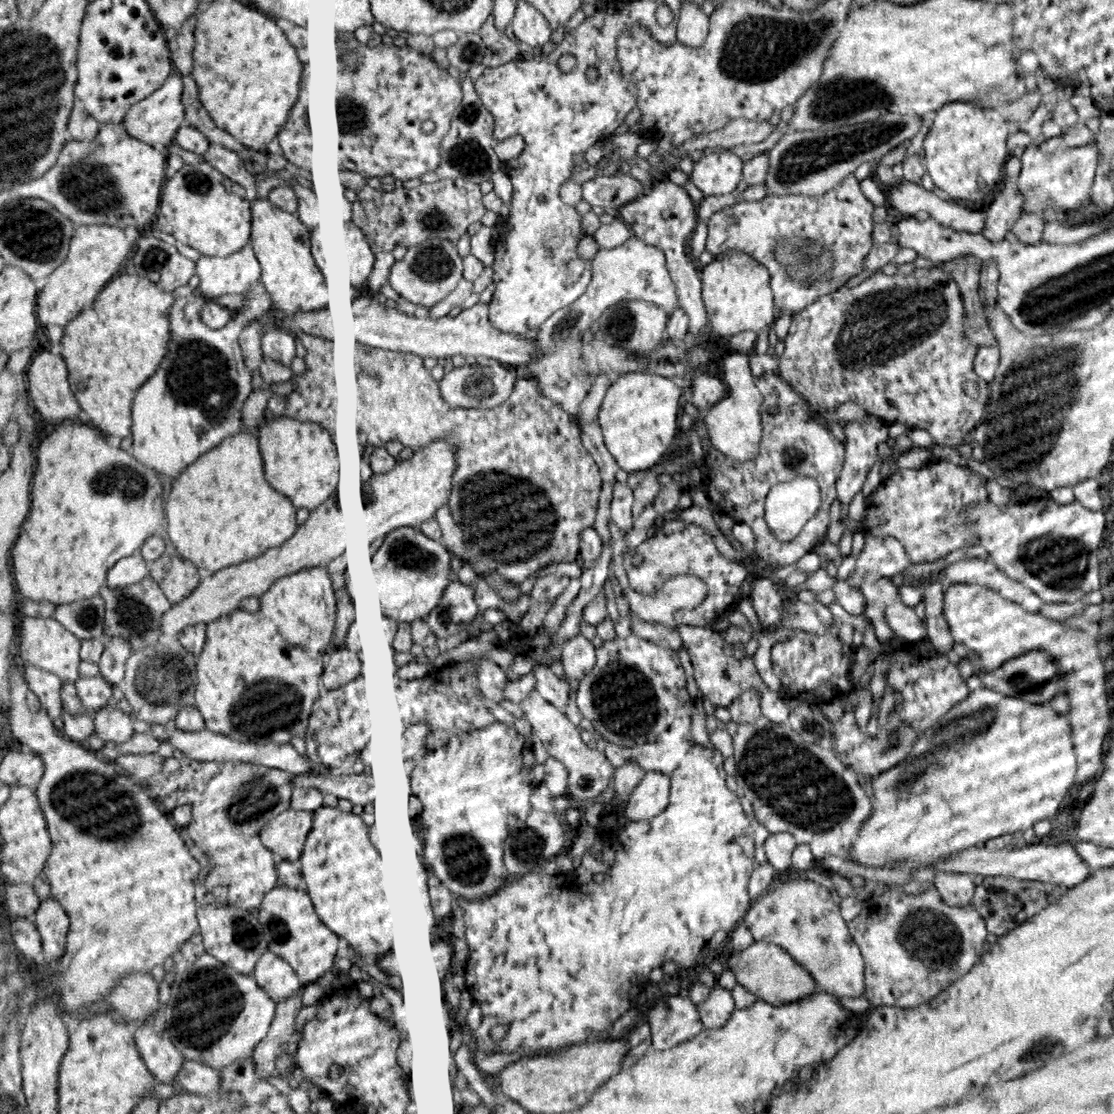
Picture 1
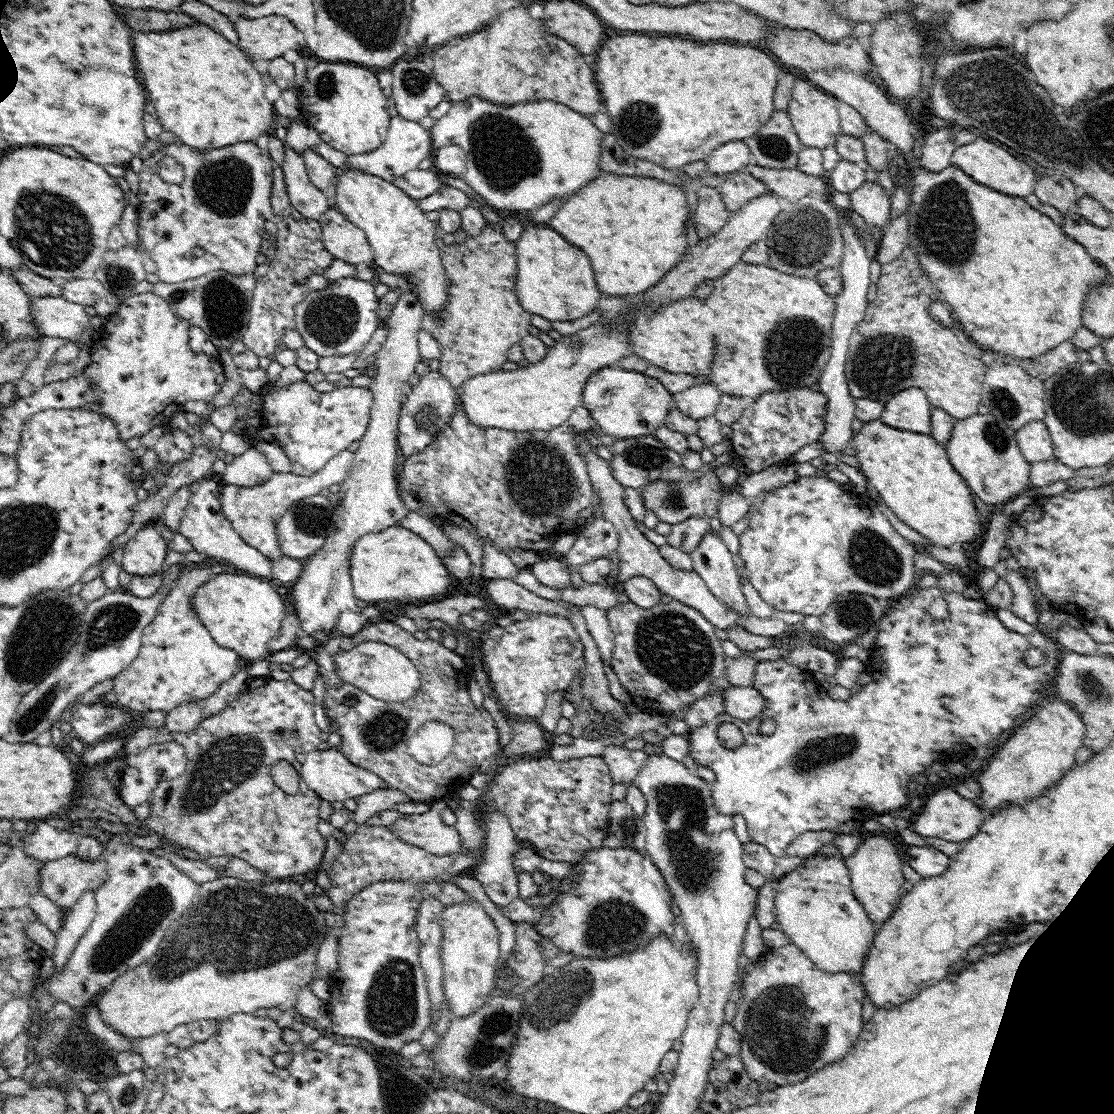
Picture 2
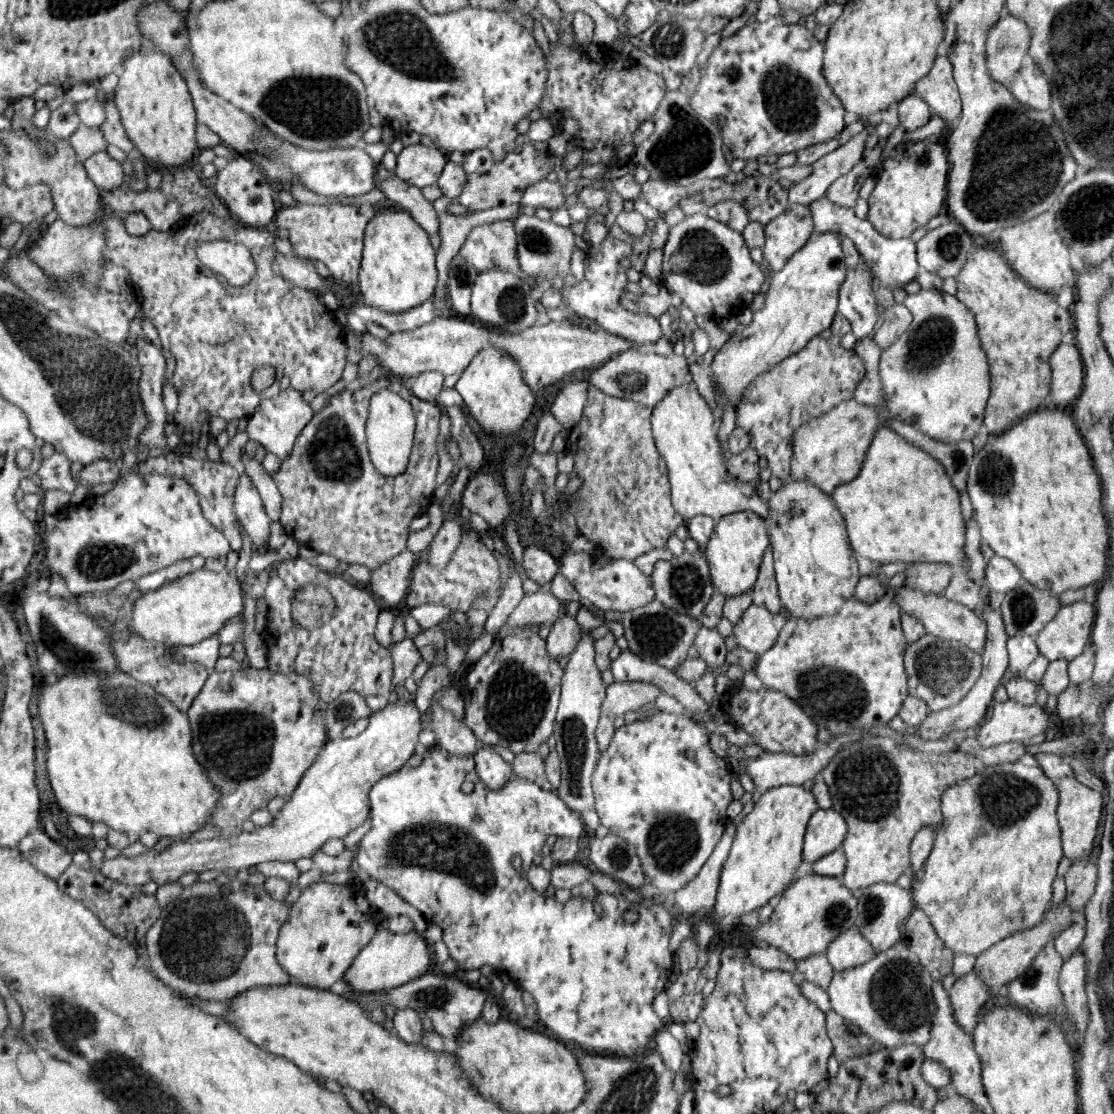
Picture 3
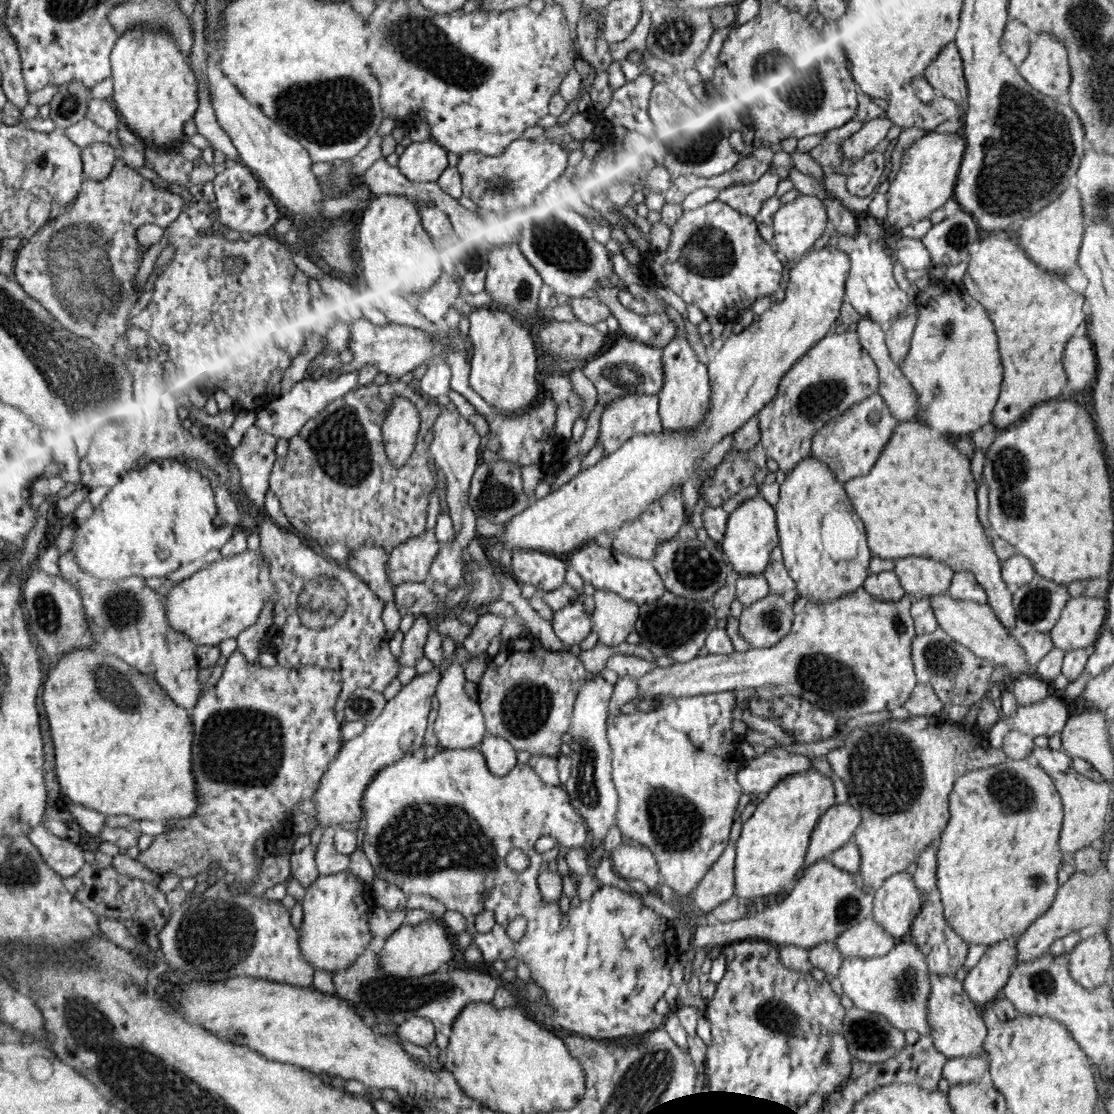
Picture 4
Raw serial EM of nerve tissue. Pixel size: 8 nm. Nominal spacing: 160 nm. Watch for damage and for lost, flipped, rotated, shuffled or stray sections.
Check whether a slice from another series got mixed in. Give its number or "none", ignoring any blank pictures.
none

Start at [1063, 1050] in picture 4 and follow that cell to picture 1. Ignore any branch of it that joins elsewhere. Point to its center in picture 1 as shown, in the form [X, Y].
[101, 1079]

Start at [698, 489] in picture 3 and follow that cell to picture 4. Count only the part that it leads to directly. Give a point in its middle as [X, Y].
[685, 397]

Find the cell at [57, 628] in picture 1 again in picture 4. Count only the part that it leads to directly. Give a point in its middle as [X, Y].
[1083, 619]

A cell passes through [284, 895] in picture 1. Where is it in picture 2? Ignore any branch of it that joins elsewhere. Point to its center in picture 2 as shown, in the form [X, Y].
[983, 449]

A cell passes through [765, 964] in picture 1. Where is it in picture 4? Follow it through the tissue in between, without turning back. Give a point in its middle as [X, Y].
[412, 951]

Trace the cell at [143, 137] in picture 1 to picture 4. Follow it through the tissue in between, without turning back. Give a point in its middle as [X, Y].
[946, 73]

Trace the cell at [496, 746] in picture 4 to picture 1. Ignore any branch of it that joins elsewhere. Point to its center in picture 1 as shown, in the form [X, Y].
[650, 798]

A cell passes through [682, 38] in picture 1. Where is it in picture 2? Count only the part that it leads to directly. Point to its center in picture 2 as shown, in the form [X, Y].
[0, 471]

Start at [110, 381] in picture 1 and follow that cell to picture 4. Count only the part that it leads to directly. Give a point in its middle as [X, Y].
[1035, 313]

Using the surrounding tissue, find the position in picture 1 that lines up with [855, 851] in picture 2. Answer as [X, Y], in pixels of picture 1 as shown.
[737, 940]

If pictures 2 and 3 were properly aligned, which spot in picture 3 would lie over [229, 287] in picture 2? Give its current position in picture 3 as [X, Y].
[691, 154]

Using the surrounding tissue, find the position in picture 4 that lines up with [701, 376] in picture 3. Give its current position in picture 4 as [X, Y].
[706, 373]

